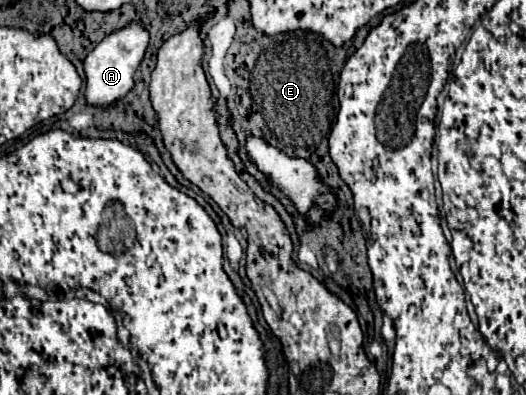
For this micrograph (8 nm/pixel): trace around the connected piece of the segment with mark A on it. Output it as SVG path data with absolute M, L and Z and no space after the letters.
M132 21L124 25L122 29L106 35L84 59L84 71L86 71L86 101L90 105L102 105L108 107L120 97L124 97L134 87L134 75L136 69L146 53L150 41L150 33L140 23Z

